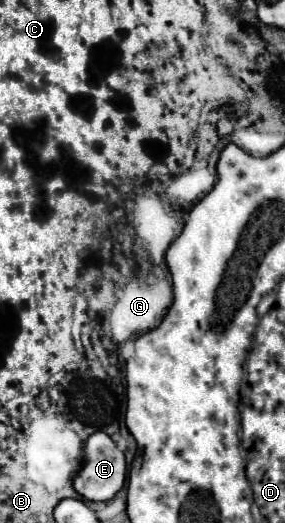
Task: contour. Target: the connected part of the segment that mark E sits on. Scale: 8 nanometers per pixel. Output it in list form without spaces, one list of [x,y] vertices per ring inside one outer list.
[[[103,431],[93,433],[85,445],[85,457],[75,489],[89,501],[111,501],[125,485],[127,461],[111,437]]]

